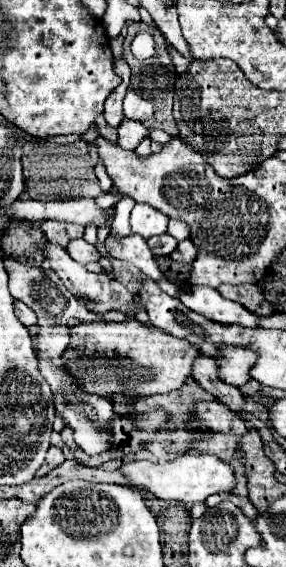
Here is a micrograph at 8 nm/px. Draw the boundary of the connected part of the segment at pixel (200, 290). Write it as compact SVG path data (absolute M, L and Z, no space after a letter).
M191 287L187 291L181 291L179 297L185 307L217 323L237 323L243 327L259 325L259 315L253 315L251 311L245 311L245 307L241 307L239 303L221 297L219 291L213 287Z

